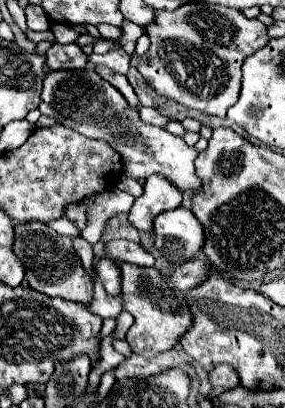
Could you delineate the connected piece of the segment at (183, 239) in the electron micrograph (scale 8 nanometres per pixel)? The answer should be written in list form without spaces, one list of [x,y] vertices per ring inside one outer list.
[[[187,207],[157,215],[153,235],[157,251],[171,263],[189,261],[203,247],[203,227]]]

